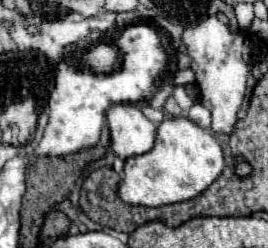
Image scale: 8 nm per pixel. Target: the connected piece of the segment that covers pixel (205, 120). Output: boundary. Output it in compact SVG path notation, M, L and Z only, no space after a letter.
M194 103L194 105L192 105L192 109L188 111L188 117L190 117L194 123L202 125L204 129L210 129L212 115L210 115L210 111L208 111L204 105L200 105L200 103Z

